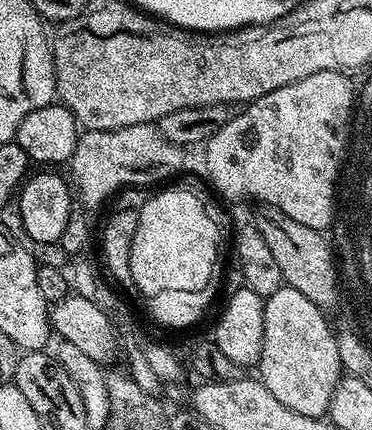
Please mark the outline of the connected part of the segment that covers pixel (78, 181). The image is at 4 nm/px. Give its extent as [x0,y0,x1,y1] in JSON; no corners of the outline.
[70,124,185,209]

